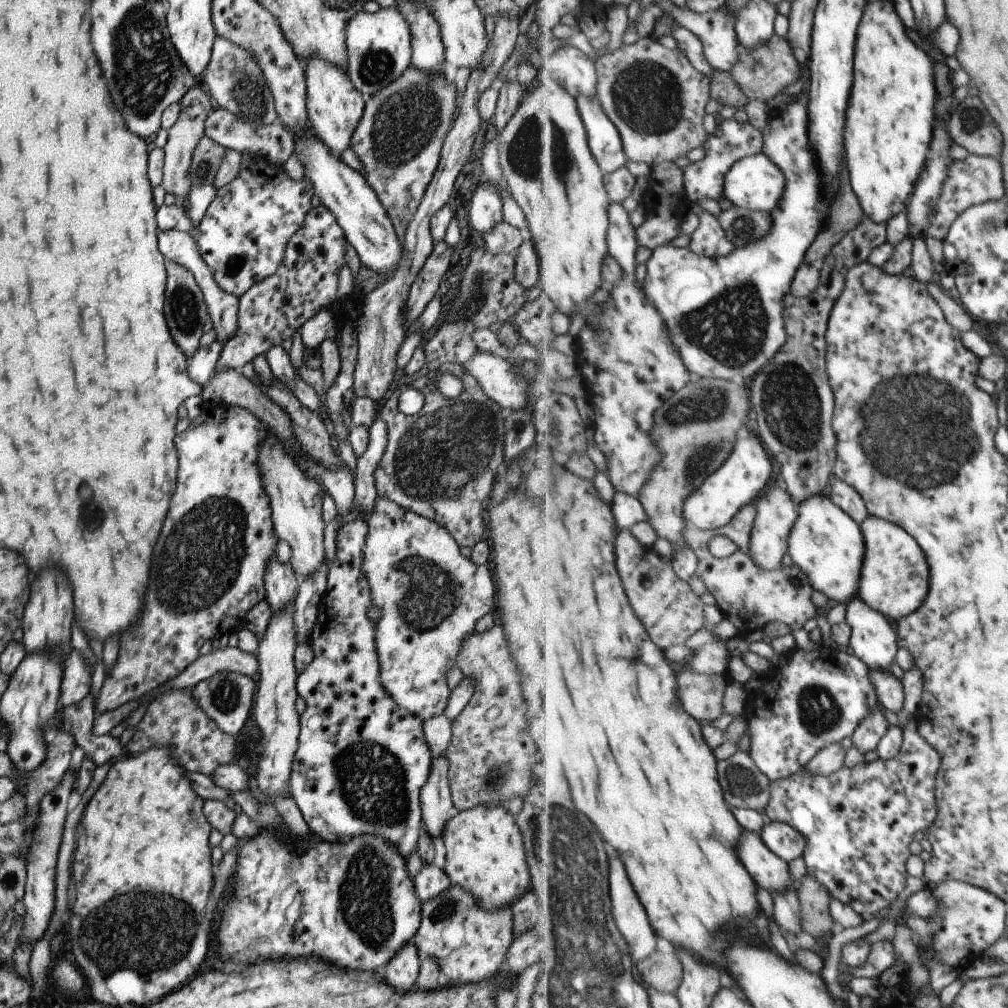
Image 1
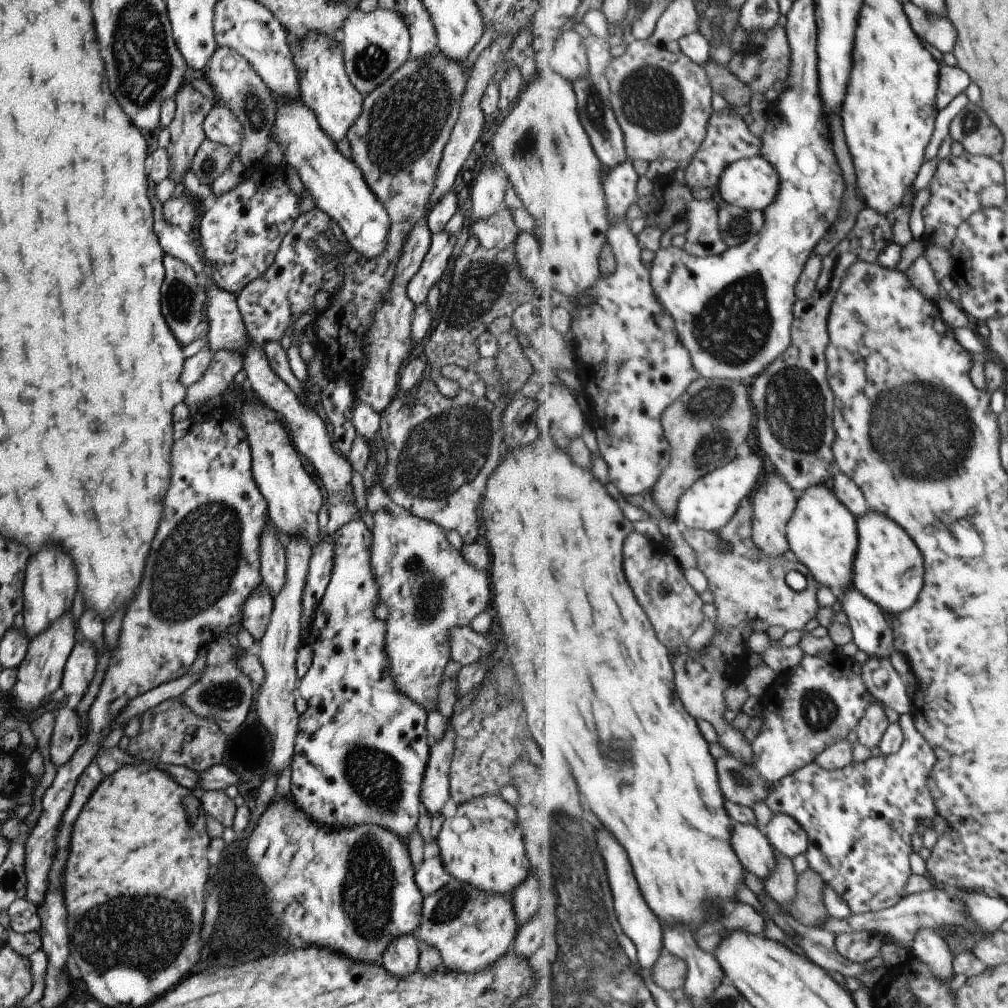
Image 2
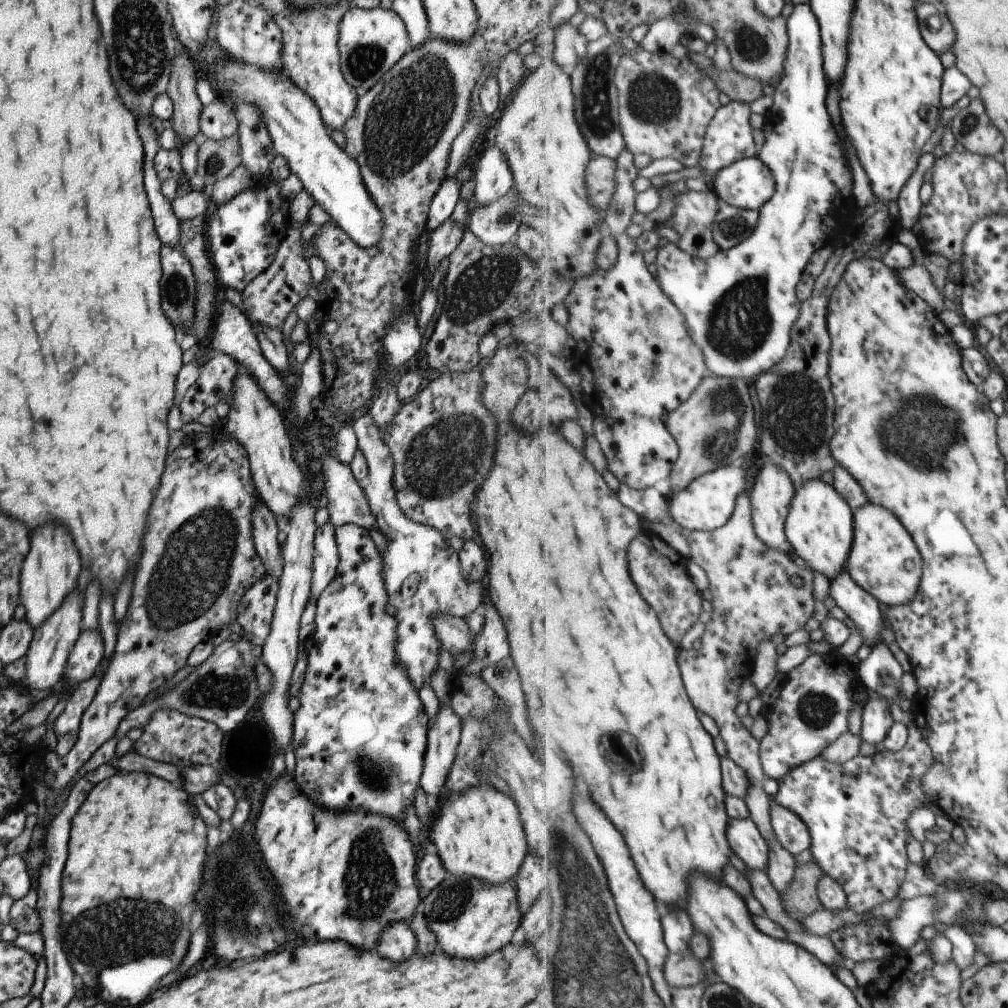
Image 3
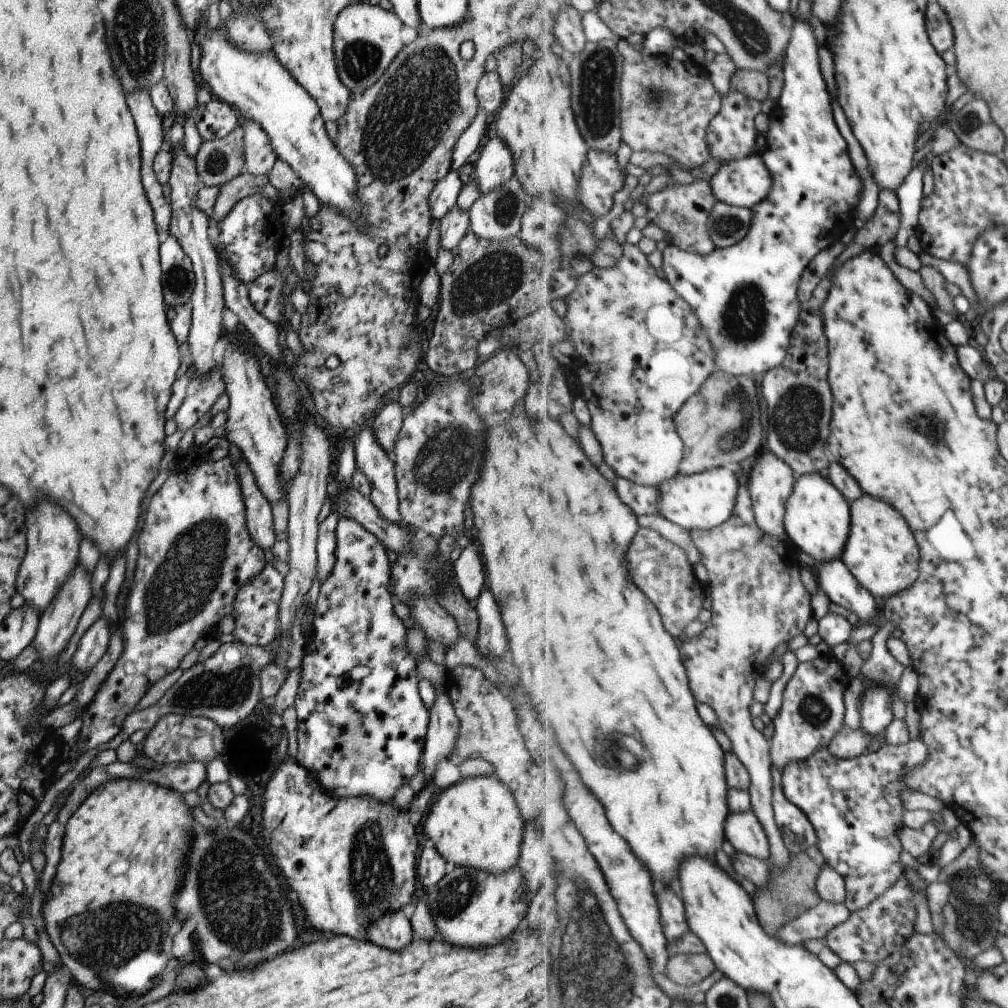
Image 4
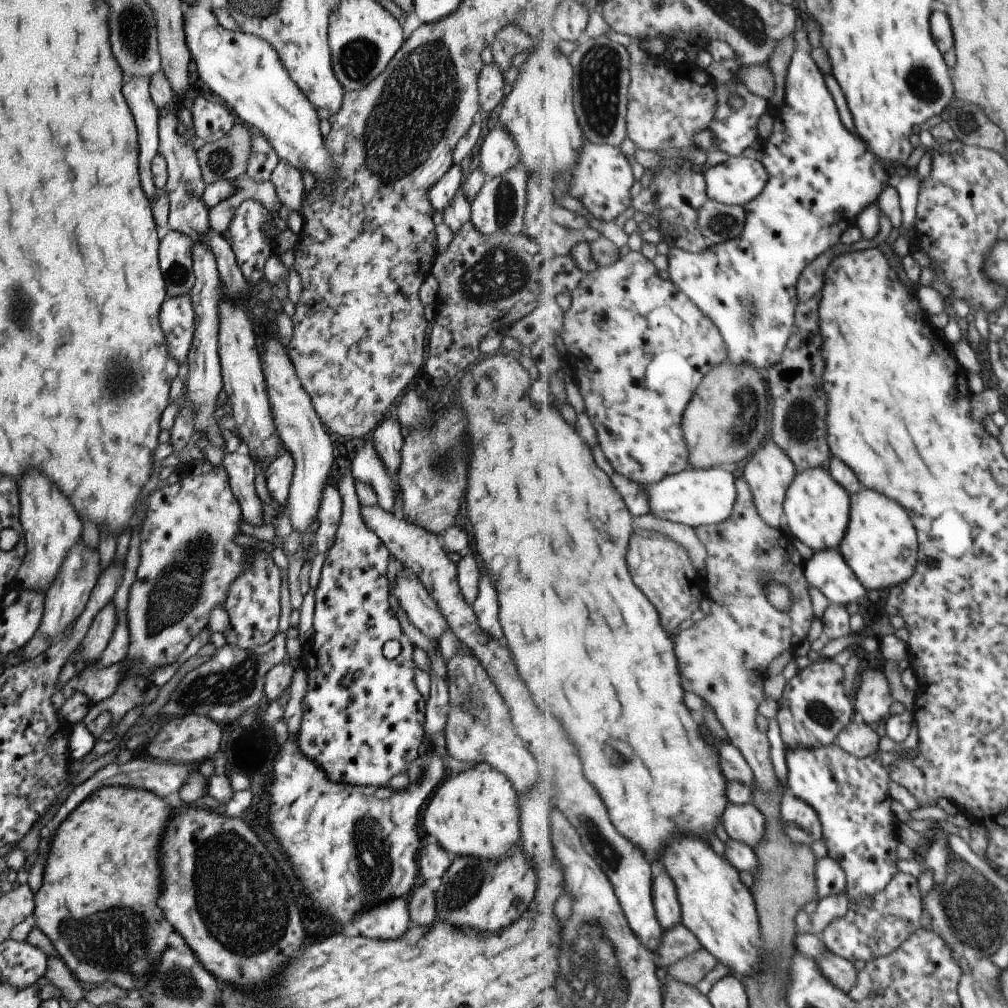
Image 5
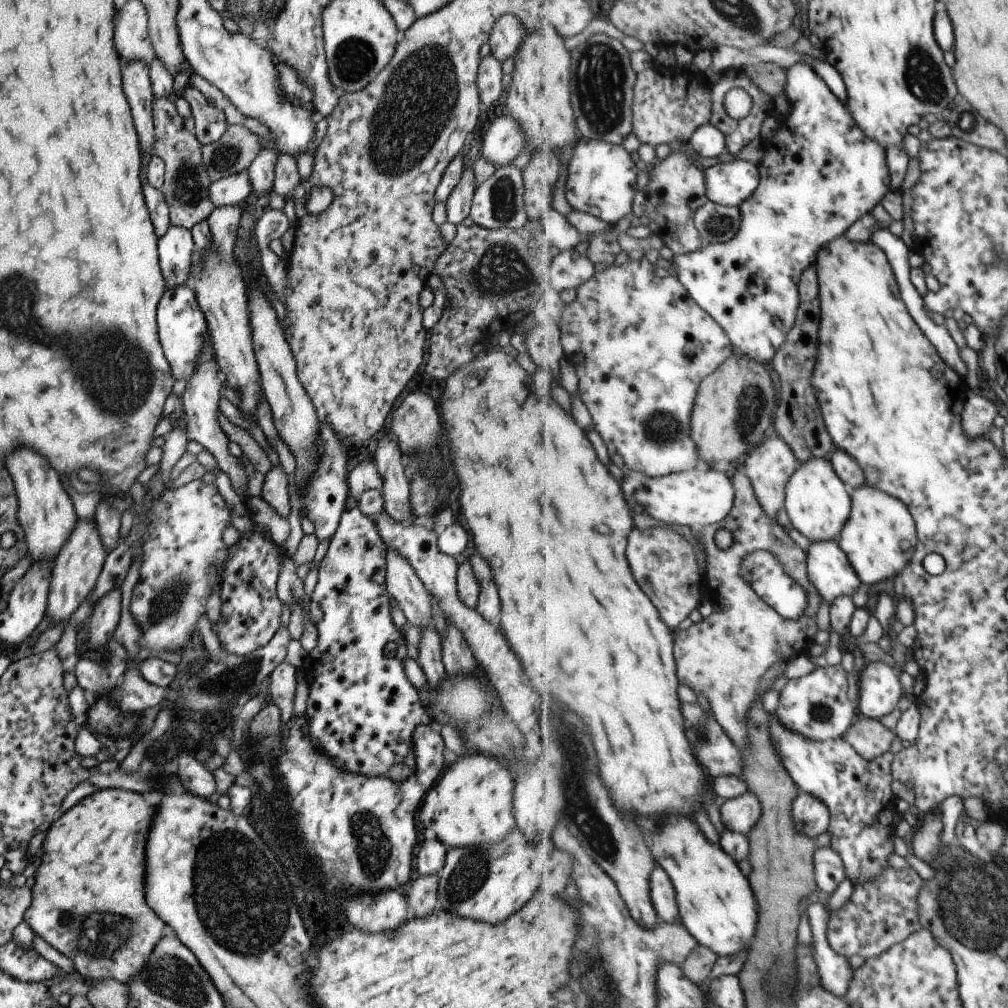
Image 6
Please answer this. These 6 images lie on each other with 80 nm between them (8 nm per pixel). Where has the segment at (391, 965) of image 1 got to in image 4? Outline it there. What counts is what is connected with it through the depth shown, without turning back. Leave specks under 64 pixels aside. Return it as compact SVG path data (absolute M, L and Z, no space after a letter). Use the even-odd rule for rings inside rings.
M395 910L369 924L366 939L379 948L395 948L409 944L413 936L407 910Z

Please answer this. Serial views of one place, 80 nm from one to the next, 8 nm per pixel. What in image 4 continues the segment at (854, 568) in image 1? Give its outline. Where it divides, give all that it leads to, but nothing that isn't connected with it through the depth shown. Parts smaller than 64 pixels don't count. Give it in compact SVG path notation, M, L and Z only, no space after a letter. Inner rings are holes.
M810 473L796 480L784 524L790 542L815 562L840 559L852 533L851 504L827 476Z

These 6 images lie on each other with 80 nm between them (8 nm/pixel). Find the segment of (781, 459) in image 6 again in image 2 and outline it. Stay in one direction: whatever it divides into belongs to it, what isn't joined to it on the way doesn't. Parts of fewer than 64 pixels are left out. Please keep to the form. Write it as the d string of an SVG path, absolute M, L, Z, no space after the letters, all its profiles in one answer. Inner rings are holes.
M774 470L769 473L760 484L760 489L752 498L753 538L756 545L766 554L772 557L780 557L790 549L788 541L788 522L792 520L796 512L799 495L780 473Z

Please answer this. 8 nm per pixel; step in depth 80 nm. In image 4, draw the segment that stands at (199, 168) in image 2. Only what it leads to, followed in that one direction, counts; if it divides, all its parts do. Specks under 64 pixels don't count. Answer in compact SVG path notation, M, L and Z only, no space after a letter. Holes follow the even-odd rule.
M237 124L224 138L202 142L193 162L204 187L221 186L243 171L242 137Z

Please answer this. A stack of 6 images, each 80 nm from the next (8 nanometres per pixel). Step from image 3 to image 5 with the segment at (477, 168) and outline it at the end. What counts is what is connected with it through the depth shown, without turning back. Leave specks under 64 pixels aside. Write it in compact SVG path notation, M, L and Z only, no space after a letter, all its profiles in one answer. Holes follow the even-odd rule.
M496 125L481 142L478 148L479 170L483 172L485 180L493 180L495 176L503 174L511 167L518 167L519 152L511 134Z

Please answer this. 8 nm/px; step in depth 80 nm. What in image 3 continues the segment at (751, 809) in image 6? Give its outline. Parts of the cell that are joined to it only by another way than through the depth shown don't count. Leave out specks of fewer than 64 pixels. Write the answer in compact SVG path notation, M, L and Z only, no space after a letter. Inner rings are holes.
M752 817L732 819L728 834L731 848L746 866L768 870L770 846Z

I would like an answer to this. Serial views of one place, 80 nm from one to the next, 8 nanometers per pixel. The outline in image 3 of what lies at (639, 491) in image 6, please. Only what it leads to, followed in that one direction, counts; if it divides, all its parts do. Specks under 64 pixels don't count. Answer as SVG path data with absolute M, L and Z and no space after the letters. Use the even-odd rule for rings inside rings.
M731 464L716 468L667 498L670 517L687 533L721 528L736 512L735 502L741 492L745 492L745 486L747 486L747 472L742 466Z

